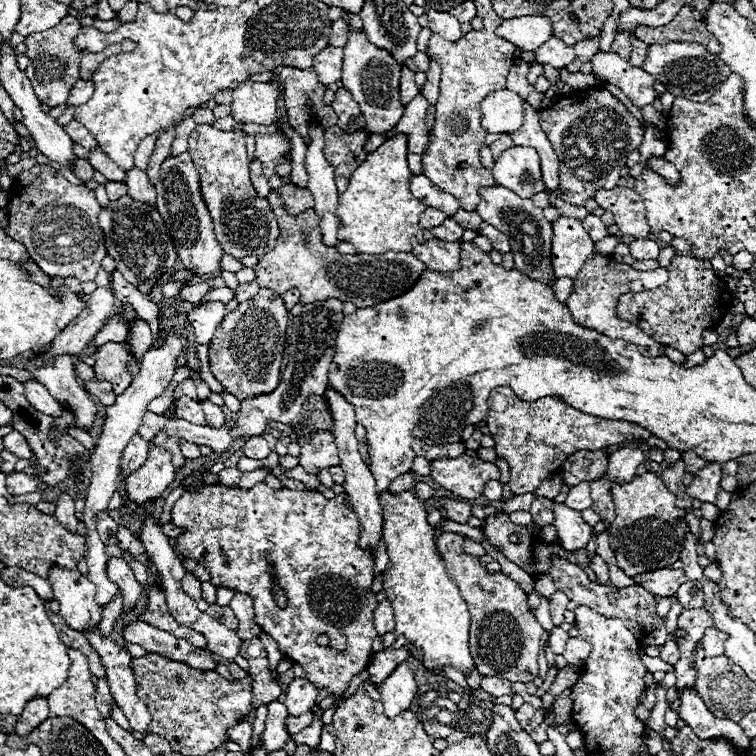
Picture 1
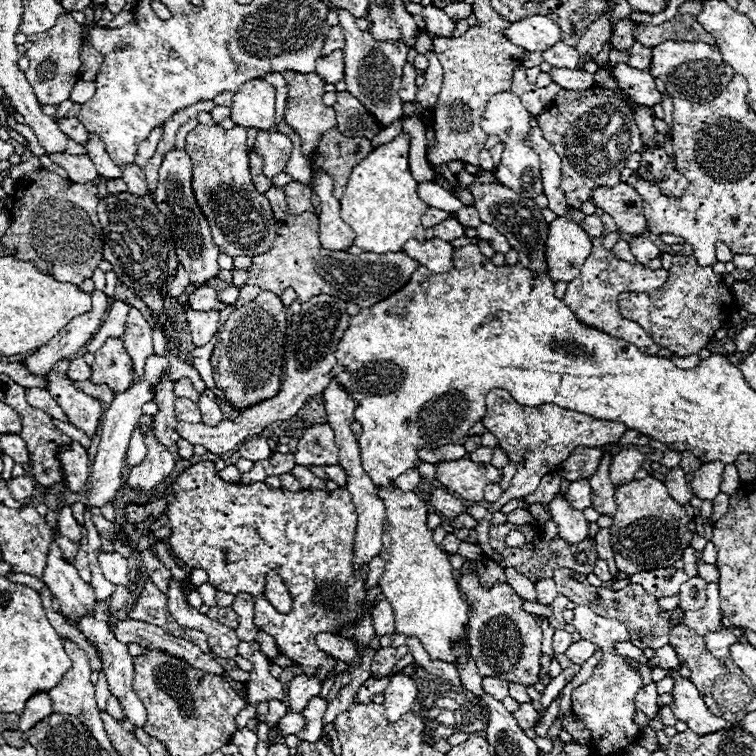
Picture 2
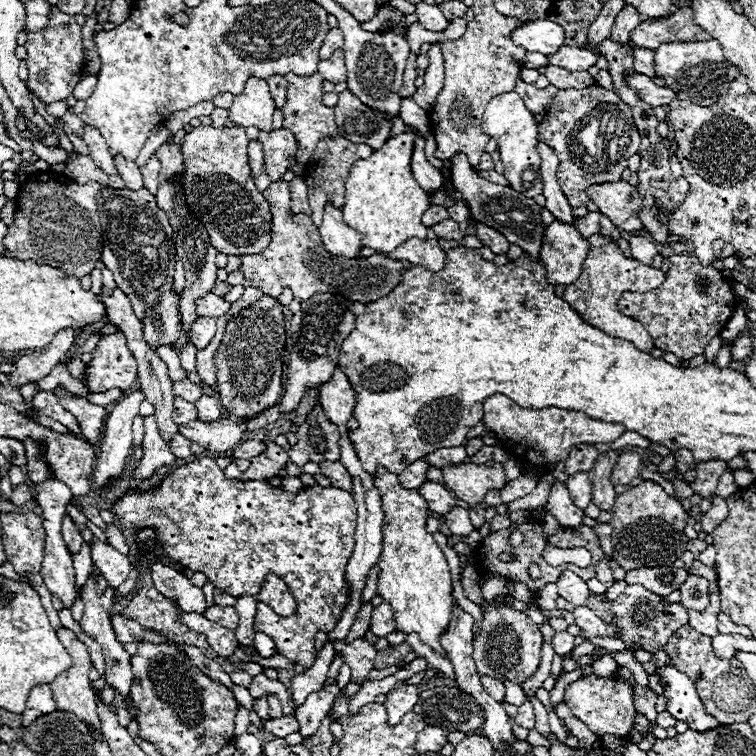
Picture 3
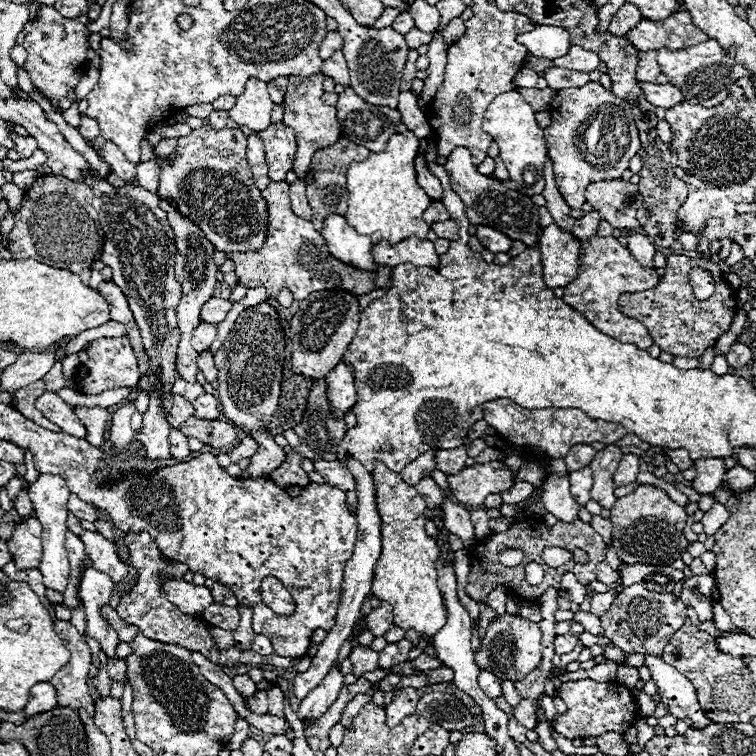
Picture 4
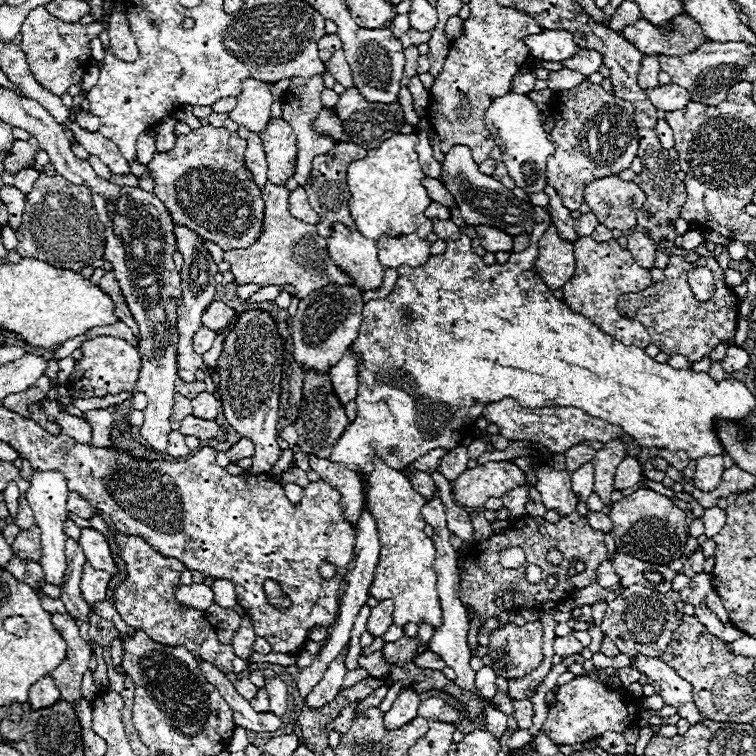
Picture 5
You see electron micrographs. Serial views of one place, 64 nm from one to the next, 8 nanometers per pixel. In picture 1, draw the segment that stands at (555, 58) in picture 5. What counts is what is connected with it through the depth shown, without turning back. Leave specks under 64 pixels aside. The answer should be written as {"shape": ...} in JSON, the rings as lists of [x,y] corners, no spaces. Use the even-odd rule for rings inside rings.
{"shape":[[[520,16],[502,20],[496,28],[496,34],[522,50],[536,50],[550,36],[554,36],[552,22],[544,16]]]}

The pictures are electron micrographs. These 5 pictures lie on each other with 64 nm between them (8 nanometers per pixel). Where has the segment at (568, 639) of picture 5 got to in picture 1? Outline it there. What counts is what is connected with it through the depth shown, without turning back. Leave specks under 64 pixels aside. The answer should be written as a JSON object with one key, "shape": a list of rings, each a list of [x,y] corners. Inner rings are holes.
{"shape":[[[554,628],[550,632],[550,638],[548,638],[548,646],[554,654],[562,654],[564,652],[564,646],[566,646],[566,640],[568,640],[568,632],[564,632],[562,628]]]}

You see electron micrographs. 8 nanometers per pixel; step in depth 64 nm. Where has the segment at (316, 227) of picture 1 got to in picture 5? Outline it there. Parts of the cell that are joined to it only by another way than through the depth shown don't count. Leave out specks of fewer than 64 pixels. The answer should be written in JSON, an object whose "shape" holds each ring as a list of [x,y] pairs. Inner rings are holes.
{"shape":[[[268,182],[262,190],[262,198],[266,202],[266,218],[260,240],[246,250],[228,250],[224,252],[224,260],[230,262],[234,284],[260,284],[260,286],[284,286],[290,284],[296,288],[296,298],[302,300],[310,292],[324,288],[326,284],[354,284],[354,280],[342,272],[336,262],[328,256],[326,238],[316,232],[314,224],[306,224],[294,218],[288,210],[288,188],[280,184]]]}

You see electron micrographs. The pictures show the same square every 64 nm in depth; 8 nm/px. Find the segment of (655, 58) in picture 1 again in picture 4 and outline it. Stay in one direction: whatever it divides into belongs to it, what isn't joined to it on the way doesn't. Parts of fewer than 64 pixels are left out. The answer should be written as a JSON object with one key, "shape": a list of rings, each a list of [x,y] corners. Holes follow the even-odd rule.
{"shape":[[[712,38],[708,42],[700,42],[696,46],[688,46],[682,50],[662,48],[662,50],[656,50],[656,56],[658,56],[660,72],[668,76],[668,82],[680,88],[680,92],[688,102],[702,104],[706,108],[720,104],[726,98],[732,82],[736,82],[742,76],[750,76],[750,72],[734,60],[732,50],[730,54],[726,54],[722,46]]]}

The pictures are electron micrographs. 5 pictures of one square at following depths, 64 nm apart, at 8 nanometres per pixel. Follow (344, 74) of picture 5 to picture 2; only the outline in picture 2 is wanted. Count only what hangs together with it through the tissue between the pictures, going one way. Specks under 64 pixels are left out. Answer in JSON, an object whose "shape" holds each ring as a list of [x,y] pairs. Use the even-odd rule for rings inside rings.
{"shape":[[[334,50],[328,56],[320,56],[316,60],[316,74],[326,84],[336,84],[344,78],[344,54],[342,50]]]}

